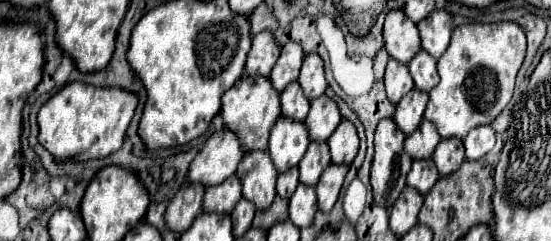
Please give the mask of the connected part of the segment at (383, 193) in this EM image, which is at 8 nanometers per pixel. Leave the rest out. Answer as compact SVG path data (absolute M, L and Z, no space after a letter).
M392 119L380 121L374 139L374 161L370 169L374 203L390 209L406 187L408 155L402 149L404 133Z

